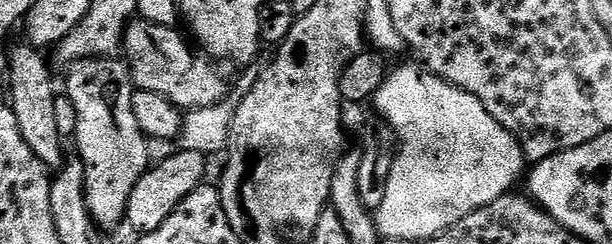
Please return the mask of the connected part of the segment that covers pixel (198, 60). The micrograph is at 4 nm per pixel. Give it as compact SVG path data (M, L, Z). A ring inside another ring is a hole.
M142 18L132 19L123 35L123 52L131 70L132 85L141 92L161 94L161 98L180 110L205 108L228 99L229 84L227 88L226 78L219 73L220 65L206 54L195 56L192 41L187 41L179 31L178 27L157 26Z

